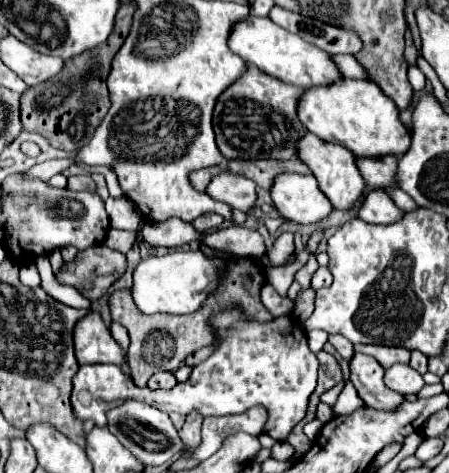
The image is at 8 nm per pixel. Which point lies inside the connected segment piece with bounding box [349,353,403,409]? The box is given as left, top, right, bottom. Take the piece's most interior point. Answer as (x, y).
(366, 374)

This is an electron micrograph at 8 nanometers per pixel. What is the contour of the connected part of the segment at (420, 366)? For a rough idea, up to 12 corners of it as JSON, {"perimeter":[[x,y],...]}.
{"perimeter":[[417,349],[411,351],[413,369],[427,373],[427,357]]}

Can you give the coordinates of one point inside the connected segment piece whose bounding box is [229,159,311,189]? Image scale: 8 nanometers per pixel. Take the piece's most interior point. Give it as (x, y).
(263, 172)

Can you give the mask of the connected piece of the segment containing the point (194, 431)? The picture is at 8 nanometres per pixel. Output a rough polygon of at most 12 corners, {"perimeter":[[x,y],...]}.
{"perimeter":[[189,413],[179,429],[187,451],[193,451],[201,441],[203,419]]}

